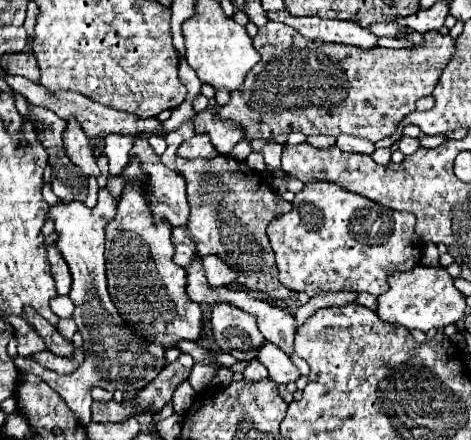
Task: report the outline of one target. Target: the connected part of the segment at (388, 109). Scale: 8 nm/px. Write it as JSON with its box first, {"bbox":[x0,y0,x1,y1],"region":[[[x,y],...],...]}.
{"bbox":[220,21,454,143],"region":[[[268,21],[264,27],[258,29],[258,35],[254,37],[254,49],[262,55],[262,59],[260,59],[260,63],[256,63],[252,73],[246,73],[246,79],[240,85],[240,89],[236,89],[230,95],[230,101],[220,109],[220,117],[228,117],[232,121],[238,121],[238,125],[244,125],[244,131],[246,131],[248,139],[270,139],[272,135],[300,131],[304,135],[334,135],[334,137],[338,137],[342,133],[348,133],[348,135],[364,137],[364,139],[370,139],[372,143],[378,143],[380,139],[390,137],[394,133],[394,129],[402,123],[402,119],[416,109],[416,101],[418,99],[422,99],[426,95],[432,95],[432,91],[436,87],[436,81],[440,79],[440,73],[444,71],[444,67],[448,65],[448,61],[452,59],[452,53],[454,53],[452,37],[450,35],[440,35],[438,31],[424,33],[424,43],[416,45],[412,49],[384,49],[384,47],[376,47],[376,49],[368,49],[368,51],[356,49],[352,45],[342,45],[342,43],[332,43],[332,45],[316,45],[312,41],[304,43],[300,37],[302,35],[296,29],[292,29],[292,27],[284,25],[284,23],[274,23],[274,21]]]}

